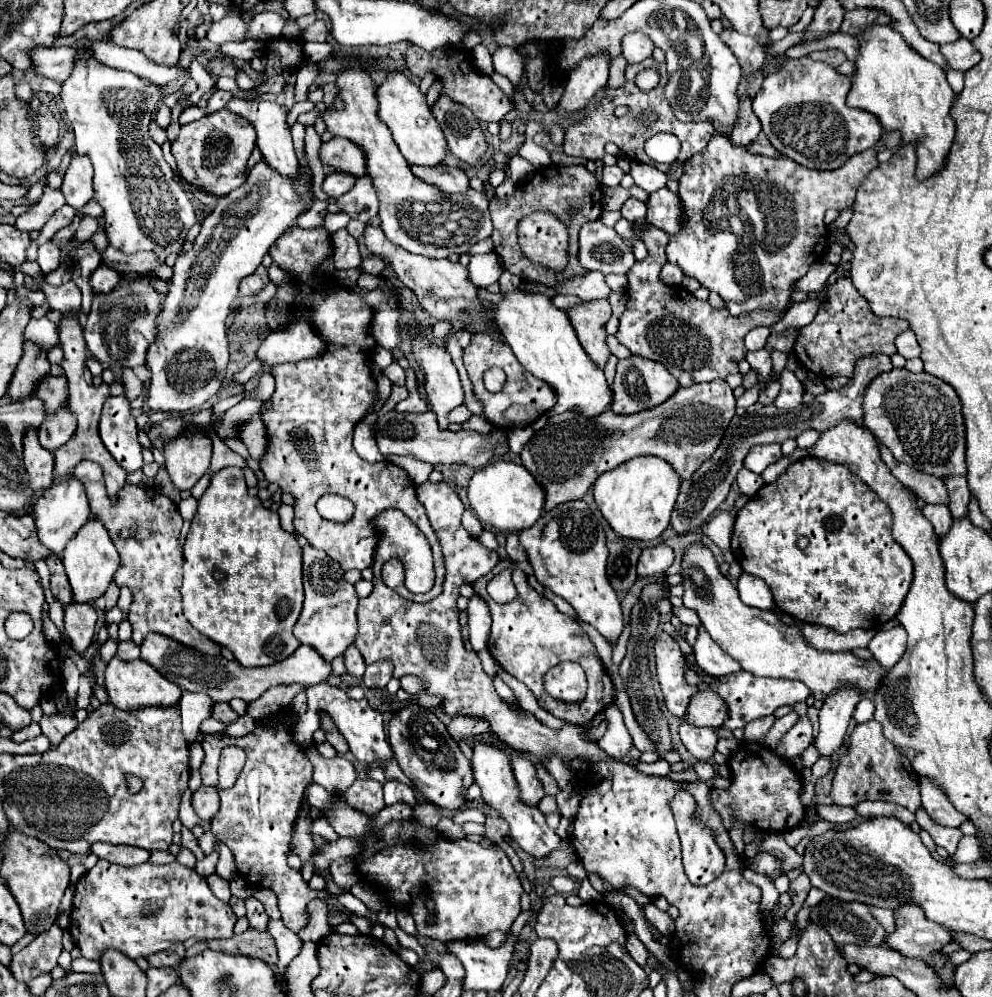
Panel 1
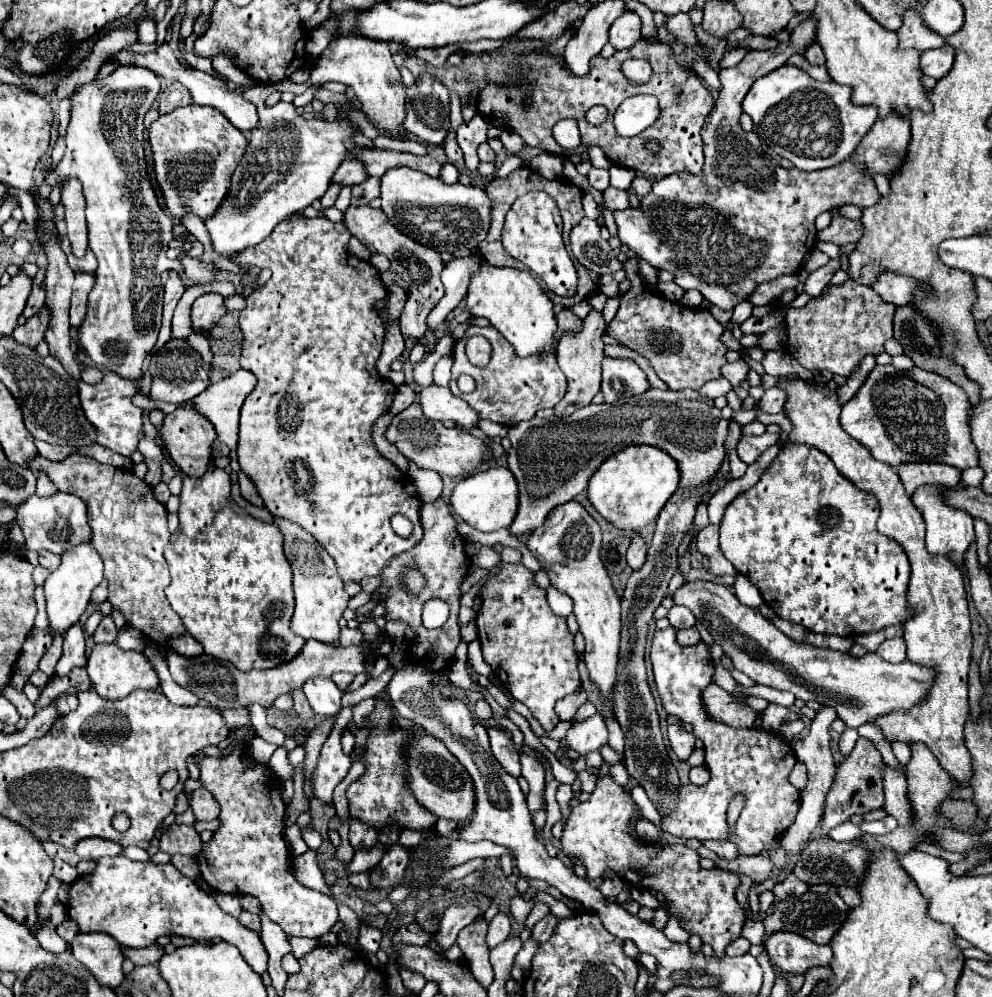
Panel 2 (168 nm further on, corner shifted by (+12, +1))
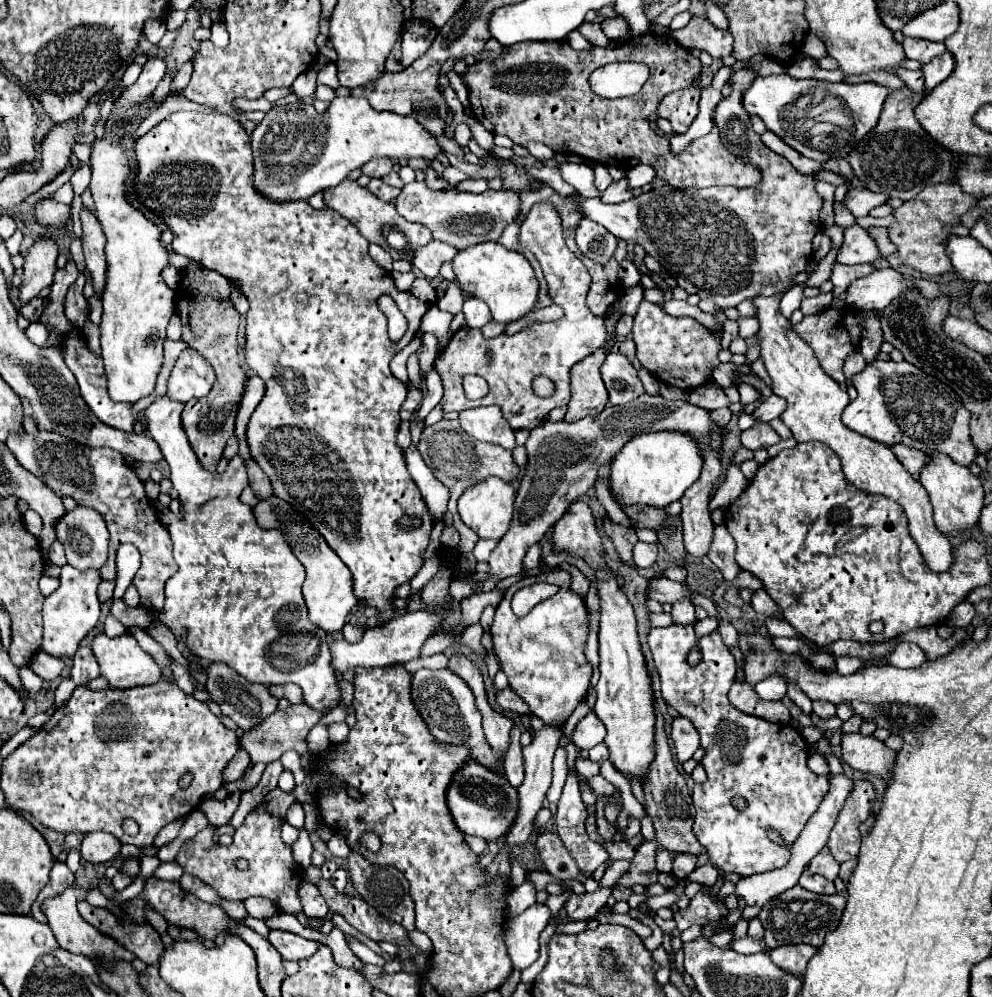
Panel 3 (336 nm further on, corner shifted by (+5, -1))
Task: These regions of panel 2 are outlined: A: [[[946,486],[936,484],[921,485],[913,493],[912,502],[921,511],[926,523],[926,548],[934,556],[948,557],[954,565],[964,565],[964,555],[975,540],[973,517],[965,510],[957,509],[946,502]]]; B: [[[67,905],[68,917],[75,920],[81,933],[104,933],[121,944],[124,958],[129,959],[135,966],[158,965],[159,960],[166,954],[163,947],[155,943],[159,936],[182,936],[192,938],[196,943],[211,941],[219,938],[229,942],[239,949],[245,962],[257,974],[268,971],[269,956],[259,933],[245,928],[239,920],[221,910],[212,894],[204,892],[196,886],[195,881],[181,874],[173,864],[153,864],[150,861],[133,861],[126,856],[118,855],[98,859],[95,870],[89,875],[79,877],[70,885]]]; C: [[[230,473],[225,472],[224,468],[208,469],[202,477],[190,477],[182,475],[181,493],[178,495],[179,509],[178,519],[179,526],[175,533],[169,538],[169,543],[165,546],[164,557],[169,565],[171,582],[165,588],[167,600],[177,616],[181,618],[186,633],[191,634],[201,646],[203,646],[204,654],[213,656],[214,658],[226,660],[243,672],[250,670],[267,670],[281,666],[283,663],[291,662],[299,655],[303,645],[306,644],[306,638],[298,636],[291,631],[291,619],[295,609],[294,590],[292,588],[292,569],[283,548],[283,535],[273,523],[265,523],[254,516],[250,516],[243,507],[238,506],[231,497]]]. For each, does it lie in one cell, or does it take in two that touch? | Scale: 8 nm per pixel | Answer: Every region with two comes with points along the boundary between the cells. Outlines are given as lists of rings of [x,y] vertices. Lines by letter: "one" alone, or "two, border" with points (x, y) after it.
A: one
B: two, border (154, 943), (143, 947), (122, 947)
C: one

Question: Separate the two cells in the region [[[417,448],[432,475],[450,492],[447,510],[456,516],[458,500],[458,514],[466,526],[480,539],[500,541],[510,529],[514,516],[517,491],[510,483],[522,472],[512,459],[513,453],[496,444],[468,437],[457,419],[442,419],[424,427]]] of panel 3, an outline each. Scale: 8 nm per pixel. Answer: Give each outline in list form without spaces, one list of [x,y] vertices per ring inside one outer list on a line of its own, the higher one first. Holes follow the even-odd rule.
[[[442,419],[434,425],[424,427],[417,448],[426,466],[432,470],[432,475],[448,488],[450,499],[447,510],[454,516],[456,516],[456,500],[469,486],[485,480],[489,476],[511,483],[522,472],[521,468],[514,463],[513,453],[510,450],[496,444],[475,441],[472,437],[468,437],[457,419]]]
[[[489,476],[473,486],[469,486],[458,498],[458,514],[462,522],[469,526],[480,539],[500,541],[506,535],[512,523],[517,491],[514,486],[504,480]]]

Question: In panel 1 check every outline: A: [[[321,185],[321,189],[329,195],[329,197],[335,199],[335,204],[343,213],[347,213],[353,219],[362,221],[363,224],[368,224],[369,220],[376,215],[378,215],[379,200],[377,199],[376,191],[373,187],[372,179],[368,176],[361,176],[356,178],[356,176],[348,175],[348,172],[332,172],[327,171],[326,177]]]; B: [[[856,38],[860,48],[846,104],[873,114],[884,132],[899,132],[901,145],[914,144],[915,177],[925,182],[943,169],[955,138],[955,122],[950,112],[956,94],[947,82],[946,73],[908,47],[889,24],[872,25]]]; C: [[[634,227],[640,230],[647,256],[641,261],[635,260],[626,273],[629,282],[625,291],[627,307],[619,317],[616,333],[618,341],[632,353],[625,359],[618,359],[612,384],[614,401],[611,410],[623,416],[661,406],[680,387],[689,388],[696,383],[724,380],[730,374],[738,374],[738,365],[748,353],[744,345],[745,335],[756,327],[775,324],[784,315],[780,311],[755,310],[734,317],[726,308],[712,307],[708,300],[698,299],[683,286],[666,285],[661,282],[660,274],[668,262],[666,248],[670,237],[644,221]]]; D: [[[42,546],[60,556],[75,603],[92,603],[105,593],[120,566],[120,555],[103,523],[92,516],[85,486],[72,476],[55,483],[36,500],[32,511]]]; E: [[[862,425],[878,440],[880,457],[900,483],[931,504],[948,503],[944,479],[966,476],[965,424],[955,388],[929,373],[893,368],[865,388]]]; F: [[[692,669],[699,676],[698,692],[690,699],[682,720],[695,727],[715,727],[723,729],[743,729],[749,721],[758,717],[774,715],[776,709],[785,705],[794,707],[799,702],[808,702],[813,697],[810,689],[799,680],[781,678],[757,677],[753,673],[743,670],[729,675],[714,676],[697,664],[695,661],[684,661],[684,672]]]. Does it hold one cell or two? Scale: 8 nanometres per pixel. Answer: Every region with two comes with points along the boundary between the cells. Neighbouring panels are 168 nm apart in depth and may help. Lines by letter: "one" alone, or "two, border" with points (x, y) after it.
A: two, border (356, 178), (351, 188), (334, 198)
B: one
C: two, border (632, 354), (656, 360), (680, 386)
D: two, border (91, 516), (66, 543), (61, 556)
E: two, border (879, 441), (887, 447), (894, 458), (911, 465), (923, 473), (938, 476), (943, 480)
F: two, border (698, 692), (706, 688), (710, 689), (724, 702), (727, 717), (722, 726)

